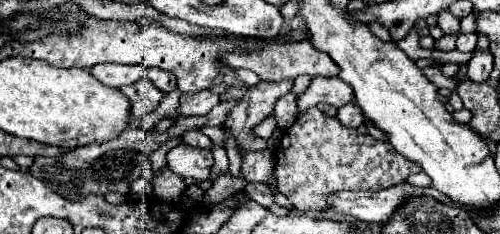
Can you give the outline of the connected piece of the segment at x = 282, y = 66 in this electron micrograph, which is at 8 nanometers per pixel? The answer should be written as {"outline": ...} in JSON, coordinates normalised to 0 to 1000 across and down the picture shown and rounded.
{"outline":[[[530,171],[518,214],[502,214],[502,222],[470,214],[466,231],[450,222],[442,265],[458,291],[506,299],[522,342],[534,342],[534,350],[562,350],[574,333],[594,333],[602,316],[622,316],[622,325],[670,325],[670,316],[678,316],[678,291],[670,282],[670,265],[654,231],[630,214],[618,171],[598,171],[598,179],[550,179],[550,171],[538,179],[538,171]]]}

